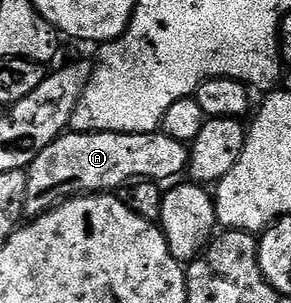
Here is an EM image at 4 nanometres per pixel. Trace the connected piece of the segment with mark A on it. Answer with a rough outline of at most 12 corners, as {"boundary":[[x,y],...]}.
{"boundary":[[70,130],[30,163],[33,218],[76,196],[173,181],[189,147],[161,130]]}

